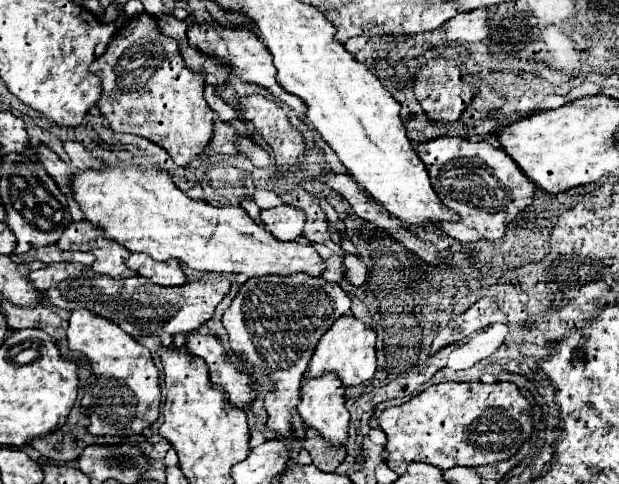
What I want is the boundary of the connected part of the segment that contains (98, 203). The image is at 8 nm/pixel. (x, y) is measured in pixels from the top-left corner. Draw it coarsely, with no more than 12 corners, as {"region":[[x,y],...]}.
{"region":[[128,163],[72,179],[132,253],[196,271],[320,277],[308,243]]}

